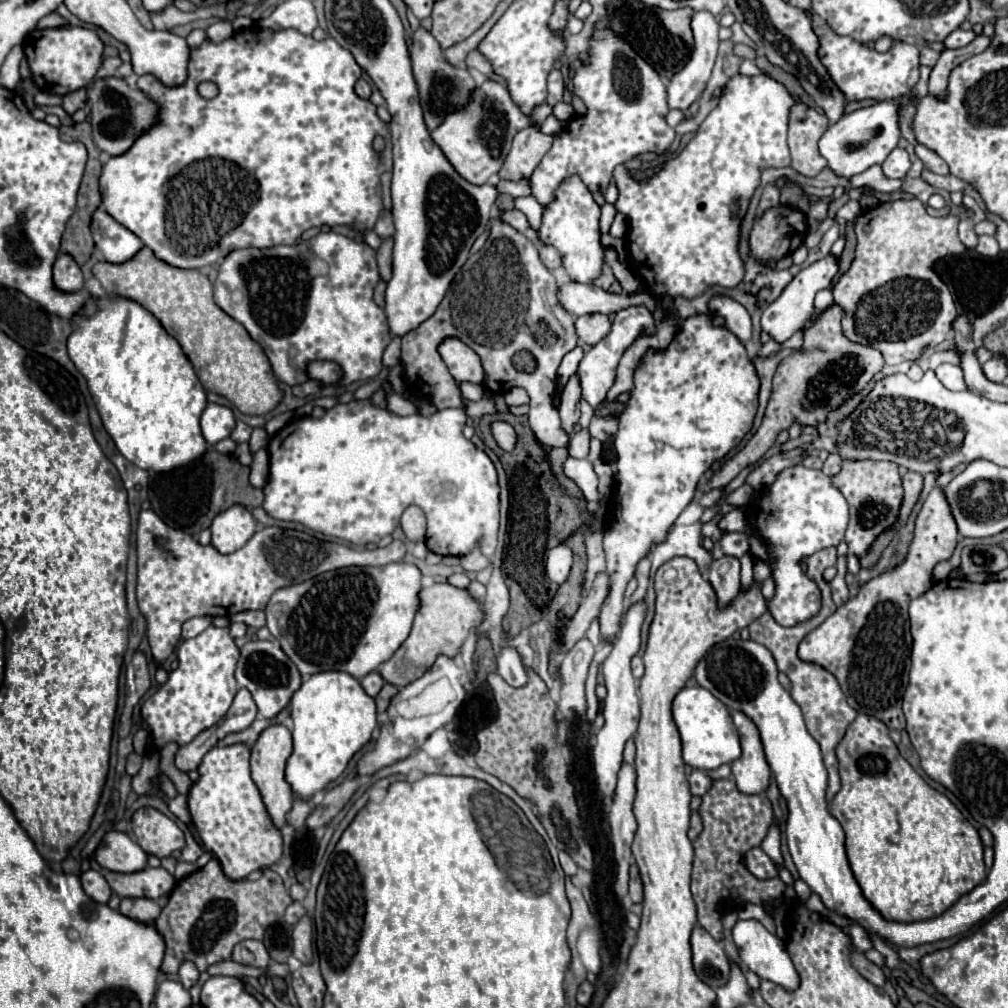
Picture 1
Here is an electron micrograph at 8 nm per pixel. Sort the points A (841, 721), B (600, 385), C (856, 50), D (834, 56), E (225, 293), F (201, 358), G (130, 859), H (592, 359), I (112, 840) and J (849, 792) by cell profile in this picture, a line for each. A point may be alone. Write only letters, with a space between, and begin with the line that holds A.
A
B H
C D
E
F
G I
J

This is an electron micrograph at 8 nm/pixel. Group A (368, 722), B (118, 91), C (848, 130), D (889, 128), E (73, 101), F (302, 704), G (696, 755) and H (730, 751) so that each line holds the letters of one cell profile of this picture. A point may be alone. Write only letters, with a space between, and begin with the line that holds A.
A F
B
C D
E
G H

